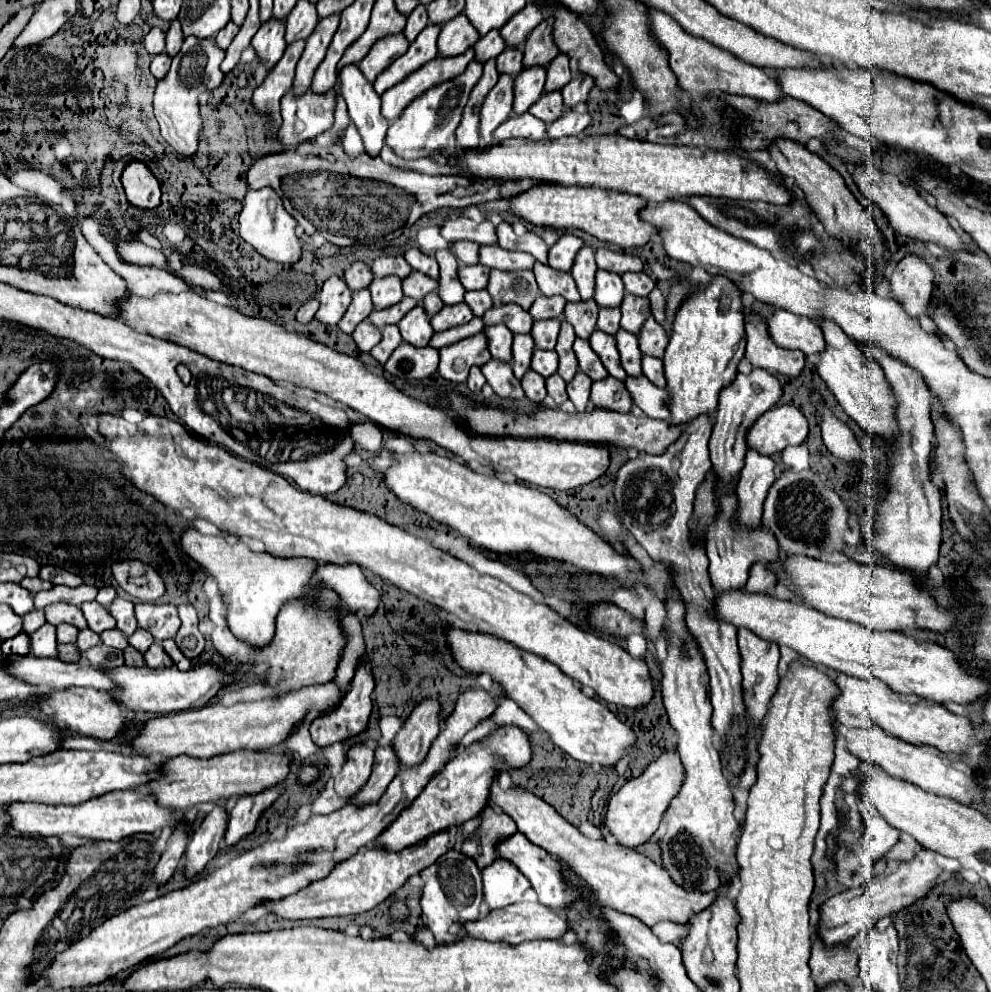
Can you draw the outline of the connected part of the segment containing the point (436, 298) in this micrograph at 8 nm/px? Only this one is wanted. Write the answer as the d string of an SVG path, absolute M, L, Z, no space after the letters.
M434 291L434 293L428 293L428 295L424 297L422 305L424 305L426 313L432 317L432 315L436 315L436 313L442 309L444 303L440 303L440 295L438 295L438 291Z

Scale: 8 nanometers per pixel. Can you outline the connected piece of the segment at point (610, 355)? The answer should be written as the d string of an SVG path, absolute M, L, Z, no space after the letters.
M596 329L596 331L592 333L592 337L590 337L590 345L592 345L592 349L600 355L604 367L608 369L608 373L610 373L612 377L622 379L622 381L628 377L628 375L624 373L624 367L620 367L620 353L616 351L616 337L612 337L612 335Z

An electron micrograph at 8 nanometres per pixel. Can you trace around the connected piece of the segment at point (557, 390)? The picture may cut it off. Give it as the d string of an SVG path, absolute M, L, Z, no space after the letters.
M554 373L552 377L546 379L546 389L548 389L548 395L554 397L556 405L562 405L562 403L568 399L568 393L566 393L566 381L560 379L558 373Z

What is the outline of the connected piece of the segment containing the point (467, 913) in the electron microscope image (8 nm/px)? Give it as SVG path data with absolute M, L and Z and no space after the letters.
M454 847L436 859L432 867L420 871L420 879L424 881L420 905L422 913L426 915L426 927L434 933L436 943L452 943L462 939L466 935L462 925L478 919L478 905L482 901L482 877L476 861Z

